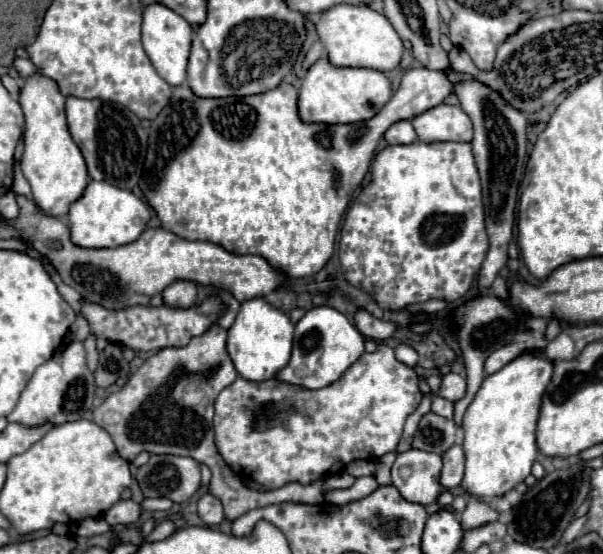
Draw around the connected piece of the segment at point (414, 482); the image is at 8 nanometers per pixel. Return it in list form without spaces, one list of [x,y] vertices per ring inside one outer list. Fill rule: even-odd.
[[[408,449],[396,455],[392,465],[392,485],[406,501],[430,505],[442,493],[442,465],[442,455],[438,453]]]

